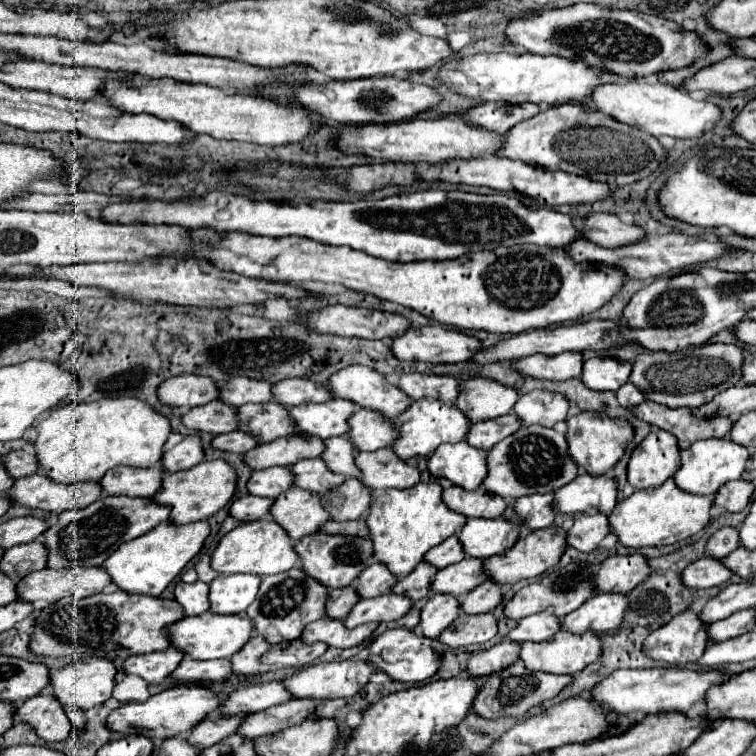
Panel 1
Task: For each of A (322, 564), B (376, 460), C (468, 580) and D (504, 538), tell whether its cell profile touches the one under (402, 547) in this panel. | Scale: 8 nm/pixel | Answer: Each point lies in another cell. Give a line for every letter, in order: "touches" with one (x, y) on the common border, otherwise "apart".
A: touches (372, 548)
B: touches (397, 488)
C: apart
D: touches (462, 526)

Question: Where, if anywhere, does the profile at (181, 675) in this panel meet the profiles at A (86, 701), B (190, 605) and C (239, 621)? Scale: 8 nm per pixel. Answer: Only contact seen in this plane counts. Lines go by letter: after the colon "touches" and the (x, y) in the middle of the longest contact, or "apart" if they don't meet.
A: apart
B: apart
C: touches (205, 659)

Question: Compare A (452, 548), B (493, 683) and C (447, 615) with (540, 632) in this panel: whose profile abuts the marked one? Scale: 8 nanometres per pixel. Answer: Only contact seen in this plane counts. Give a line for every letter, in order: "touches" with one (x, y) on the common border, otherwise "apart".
A: apart
B: apart
C: apart

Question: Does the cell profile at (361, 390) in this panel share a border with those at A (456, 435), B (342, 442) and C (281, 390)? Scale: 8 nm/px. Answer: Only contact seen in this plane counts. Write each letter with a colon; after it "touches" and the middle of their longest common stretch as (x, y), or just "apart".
A: touches (403, 411)
B: apart
C: touches (329, 391)

